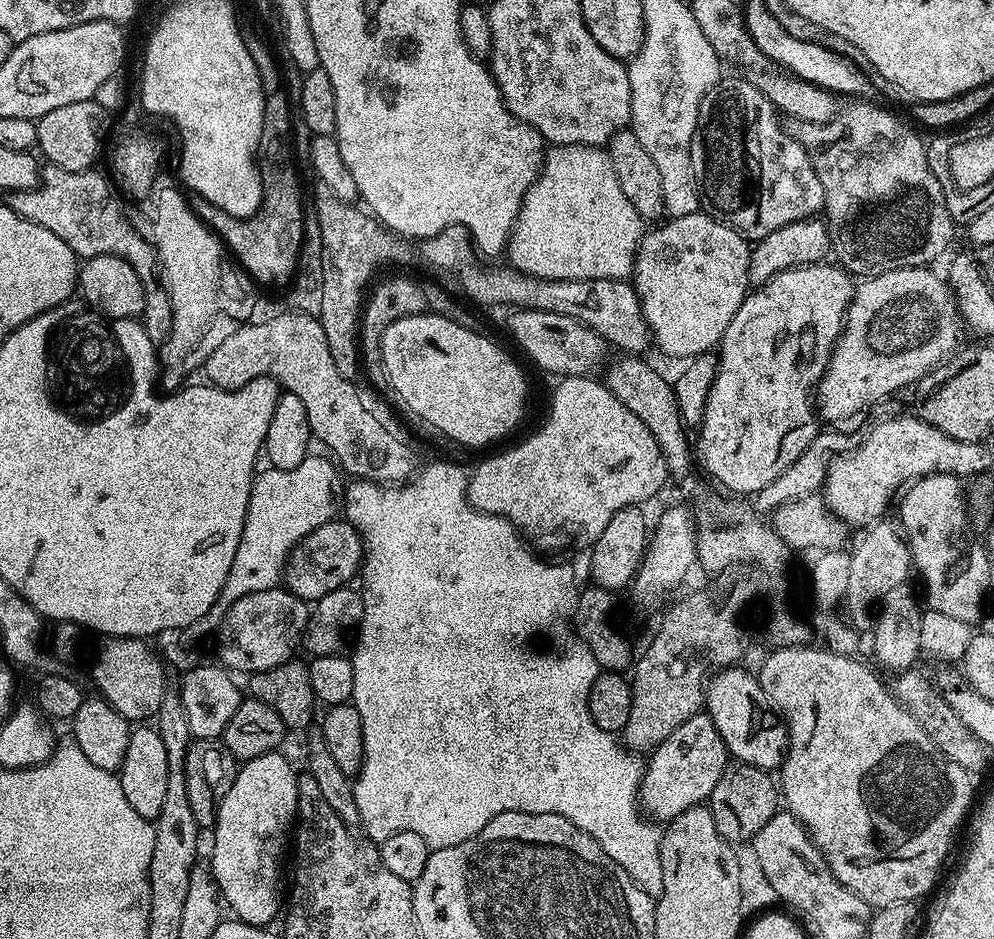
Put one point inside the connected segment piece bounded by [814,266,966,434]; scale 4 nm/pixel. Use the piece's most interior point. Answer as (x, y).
(900, 324)

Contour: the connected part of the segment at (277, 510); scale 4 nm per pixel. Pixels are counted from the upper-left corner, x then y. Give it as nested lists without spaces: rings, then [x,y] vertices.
[[[309,454],[302,462],[298,462],[298,466],[294,466],[294,470],[278,470],[268,466],[265,467],[264,473],[261,471],[253,479],[242,538],[238,542],[238,551],[234,553],[234,562],[230,562],[230,574],[226,574],[226,582],[222,586],[220,597],[216,599],[215,611],[217,613],[223,614],[226,610],[230,610],[230,606],[234,606],[238,598],[246,598],[246,594],[277,587],[284,574],[284,564],[296,543],[306,538],[306,534],[310,534],[327,520],[333,519],[332,487],[336,484],[338,468],[327,455],[324,456]]]

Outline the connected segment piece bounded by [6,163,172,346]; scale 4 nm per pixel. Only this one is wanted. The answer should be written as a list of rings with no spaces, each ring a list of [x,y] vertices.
[[[45,163],[40,170],[39,184],[25,192],[7,193],[7,206],[22,218],[38,226],[46,226],[50,234],[58,234],[58,238],[62,238],[62,242],[74,250],[77,258],[120,256],[130,262],[130,266],[134,266],[134,274],[138,274],[144,284],[144,329],[150,342],[159,346],[172,331],[172,311],[164,285],[158,279],[156,251],[148,245],[135,223],[128,224],[124,208],[120,205],[121,197],[114,191],[109,177],[96,171],[62,170],[62,166]]]

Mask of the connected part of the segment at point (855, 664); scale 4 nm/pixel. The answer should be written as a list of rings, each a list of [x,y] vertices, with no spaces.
[[[824,646],[812,647],[778,648],[769,651],[769,656],[765,658],[760,672],[758,671],[762,690],[782,717],[784,725],[788,727],[786,755],[784,763],[778,769],[778,788],[782,793],[783,807],[804,825],[810,839],[816,843],[816,849],[826,858],[834,876],[844,886],[854,890],[854,894],[858,894],[858,898],[862,898],[873,909],[890,906],[890,902],[919,901],[920,896],[927,897],[937,887],[936,879],[940,876],[940,867],[943,866],[944,859],[952,848],[952,835],[955,834],[956,827],[963,822],[964,815],[972,804],[973,777],[966,770],[962,770],[962,766],[950,762],[937,750],[934,742],[930,742],[926,730],[922,730],[922,726],[918,726],[915,718],[892,697],[889,687],[883,684],[862,661],[855,660],[855,655],[829,652]]]

